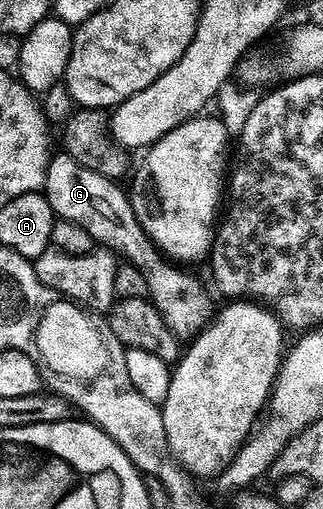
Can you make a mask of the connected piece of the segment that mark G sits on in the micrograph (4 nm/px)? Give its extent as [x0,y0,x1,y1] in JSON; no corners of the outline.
[42,152,214,342]

